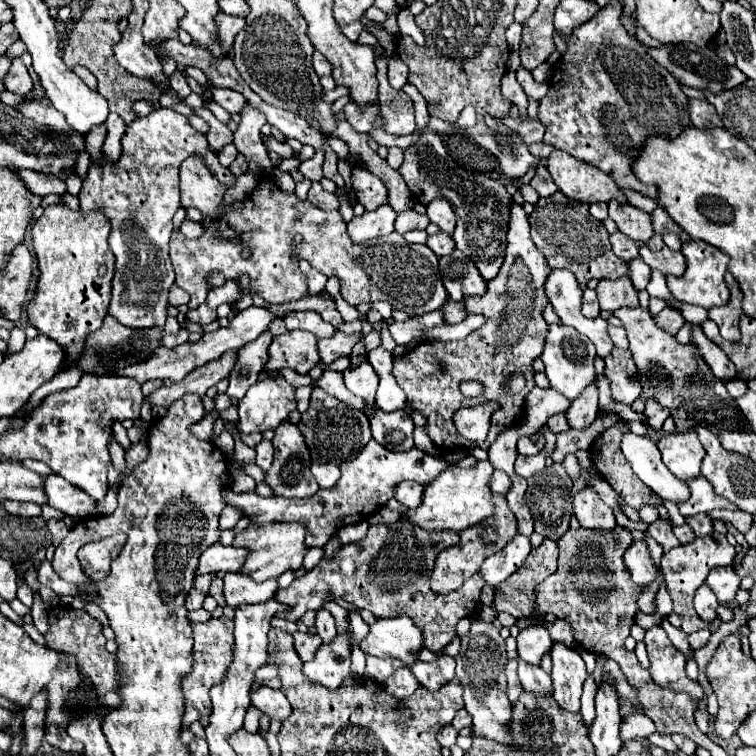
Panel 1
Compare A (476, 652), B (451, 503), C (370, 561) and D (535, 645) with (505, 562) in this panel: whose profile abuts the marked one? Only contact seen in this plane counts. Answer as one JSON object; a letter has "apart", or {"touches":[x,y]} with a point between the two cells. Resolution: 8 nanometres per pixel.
{"A":"apart","B":"apart","C":{"touches":[480,576]},"D":"apart"}

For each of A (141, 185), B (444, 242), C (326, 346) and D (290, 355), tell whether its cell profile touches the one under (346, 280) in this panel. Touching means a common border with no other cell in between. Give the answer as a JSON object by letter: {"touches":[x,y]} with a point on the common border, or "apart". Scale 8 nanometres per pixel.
{"A":{"touches":[206,166]},"B":{"touches":[431,250]},"C":"apart","D":"apart"}

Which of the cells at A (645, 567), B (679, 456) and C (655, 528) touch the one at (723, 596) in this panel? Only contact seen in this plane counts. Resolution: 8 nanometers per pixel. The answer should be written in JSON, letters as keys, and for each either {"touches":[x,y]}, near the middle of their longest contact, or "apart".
{"A":"apart","B":"apart","C":"apart"}

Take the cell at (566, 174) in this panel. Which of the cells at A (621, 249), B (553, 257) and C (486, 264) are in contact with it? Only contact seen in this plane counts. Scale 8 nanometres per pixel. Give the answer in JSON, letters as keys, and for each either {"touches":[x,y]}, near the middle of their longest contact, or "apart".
{"A":"apart","B":{"touches":[573,199]},"C":"apart"}

